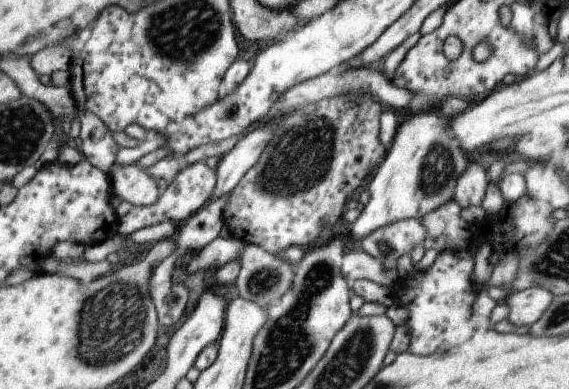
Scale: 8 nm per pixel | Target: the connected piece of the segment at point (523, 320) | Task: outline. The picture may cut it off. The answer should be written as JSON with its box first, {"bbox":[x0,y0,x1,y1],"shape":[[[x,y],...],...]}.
{"bbox":[502,286,552,327],"shape":[[[537,286],[511,293],[502,301],[509,309],[506,320],[514,327],[533,325],[547,310],[552,297],[547,289]]]}

